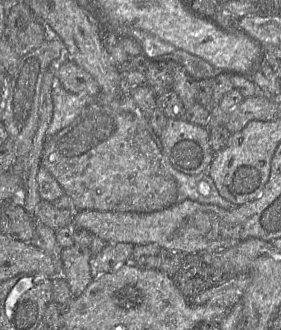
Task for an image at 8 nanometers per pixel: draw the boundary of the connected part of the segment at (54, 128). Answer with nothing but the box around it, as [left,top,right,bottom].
[46,77,95,138]

